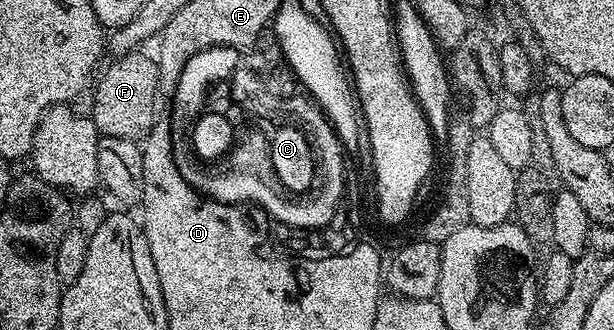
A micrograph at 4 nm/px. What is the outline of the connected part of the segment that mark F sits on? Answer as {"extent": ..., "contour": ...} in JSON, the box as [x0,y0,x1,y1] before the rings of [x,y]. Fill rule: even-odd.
{"extent":[89,50,161,141],"contour":[[[136,50],[128,56],[121,56],[110,61],[107,73],[98,77],[95,88],[95,101],[91,104],[89,115],[95,124],[95,129],[100,136],[109,138],[125,138],[138,141],[146,136],[154,122],[157,109],[155,99],[161,96],[159,91],[159,66],[154,59],[151,60],[143,53]]]}

